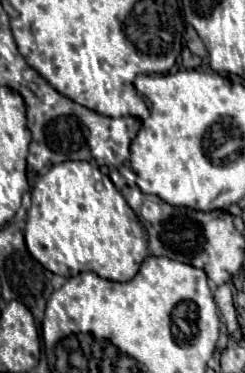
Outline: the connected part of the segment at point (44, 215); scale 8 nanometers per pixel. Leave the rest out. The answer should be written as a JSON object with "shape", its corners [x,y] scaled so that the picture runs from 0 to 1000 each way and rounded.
{"shape":[[[257,432],[167,469],[135,501],[127,560],[110,566],[102,651],[118,678],[184,721],[249,743],[306,743],[339,727],[380,727],[445,753],[535,753],[600,678],[600,625],[502,523],[453,480],[355,432]]]}

